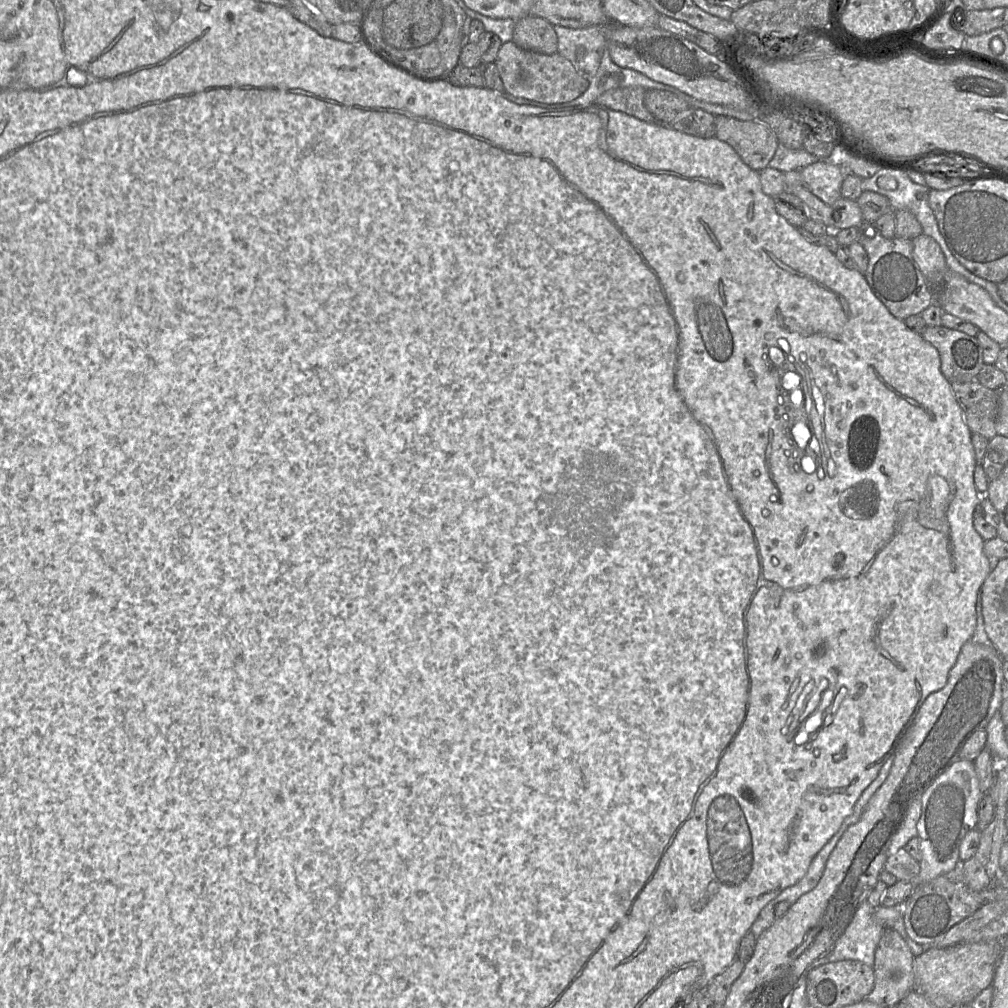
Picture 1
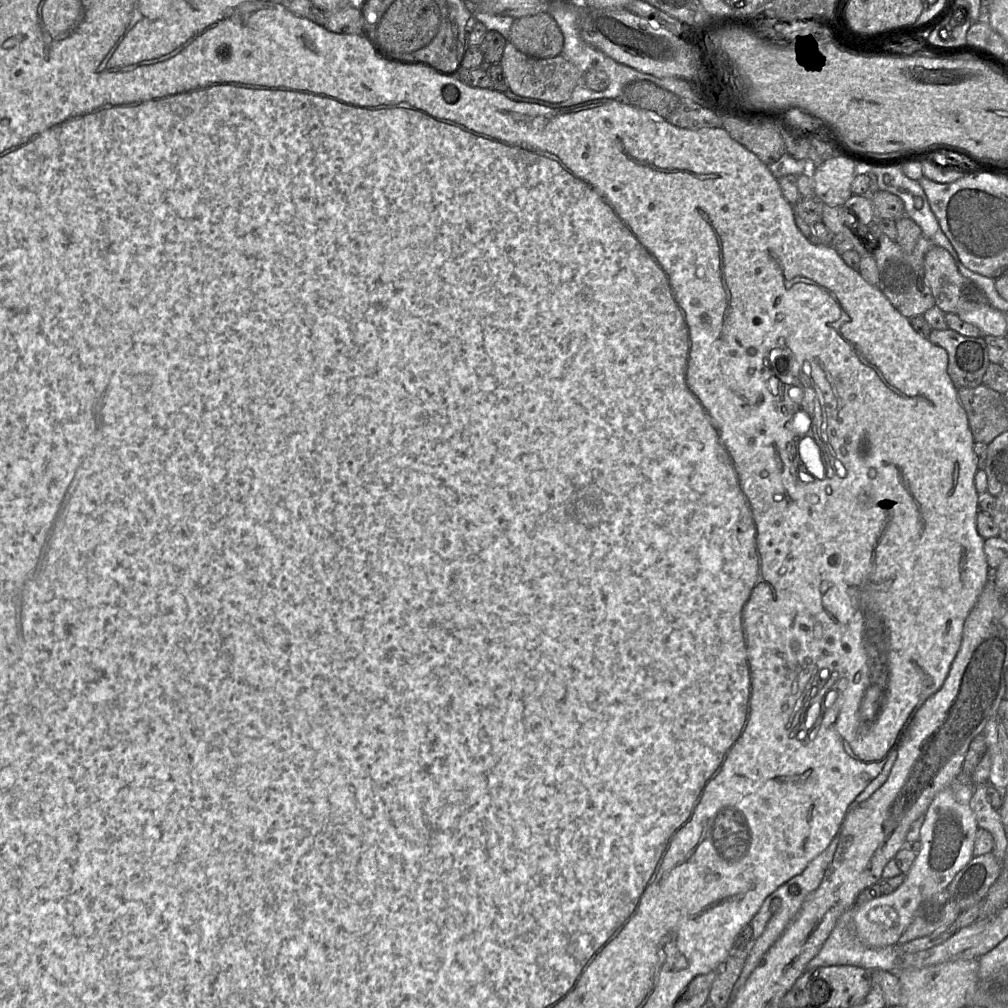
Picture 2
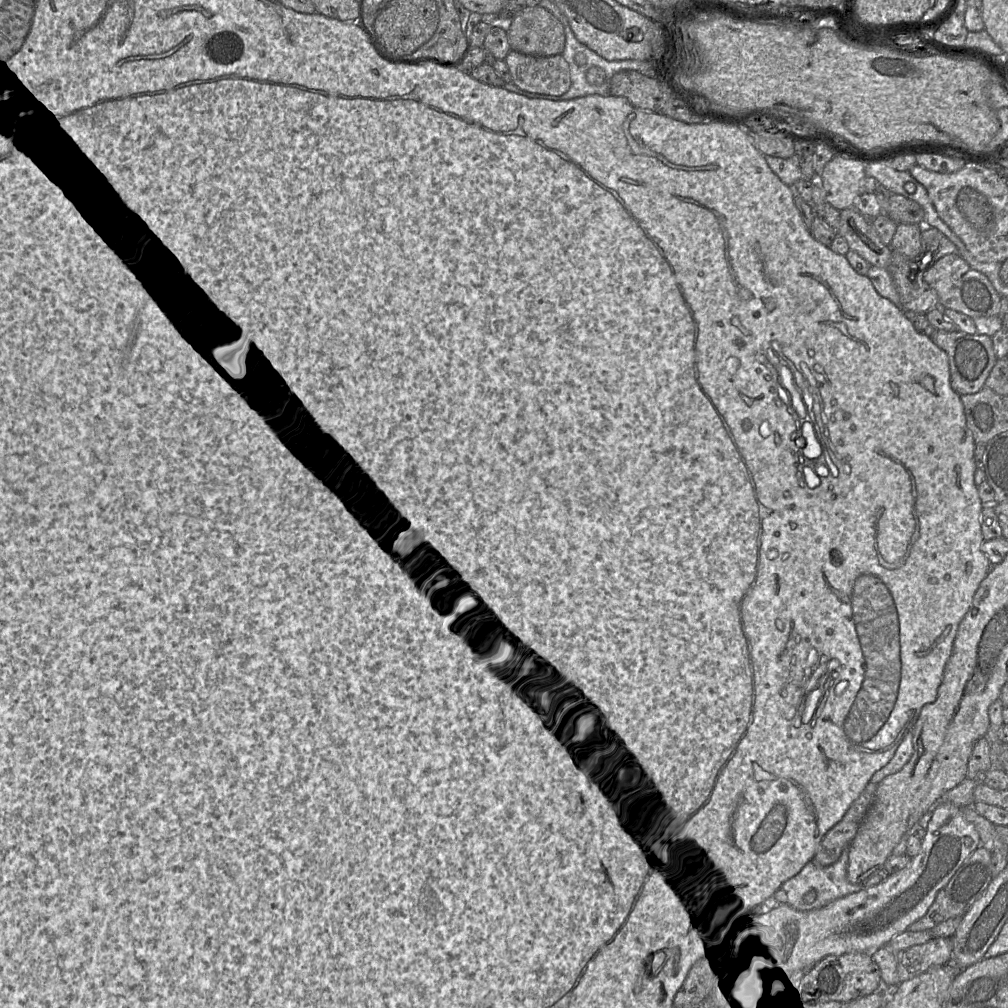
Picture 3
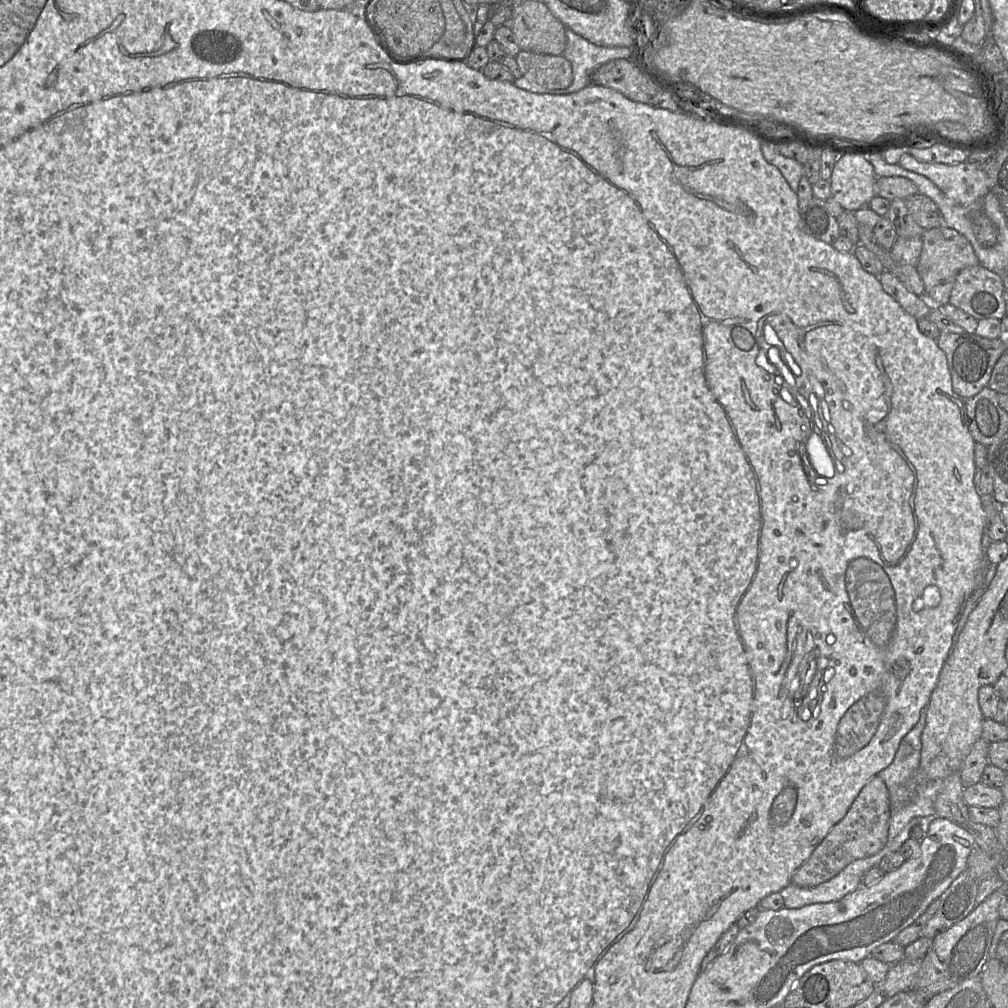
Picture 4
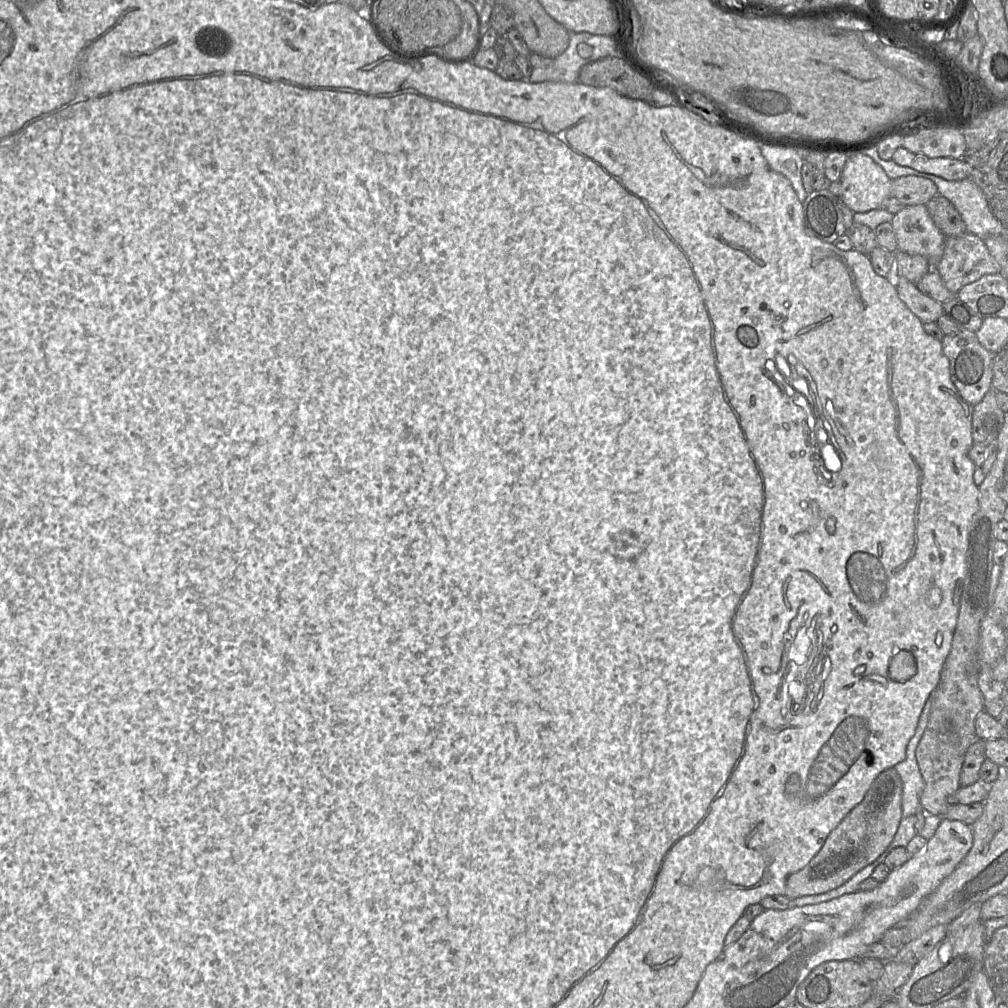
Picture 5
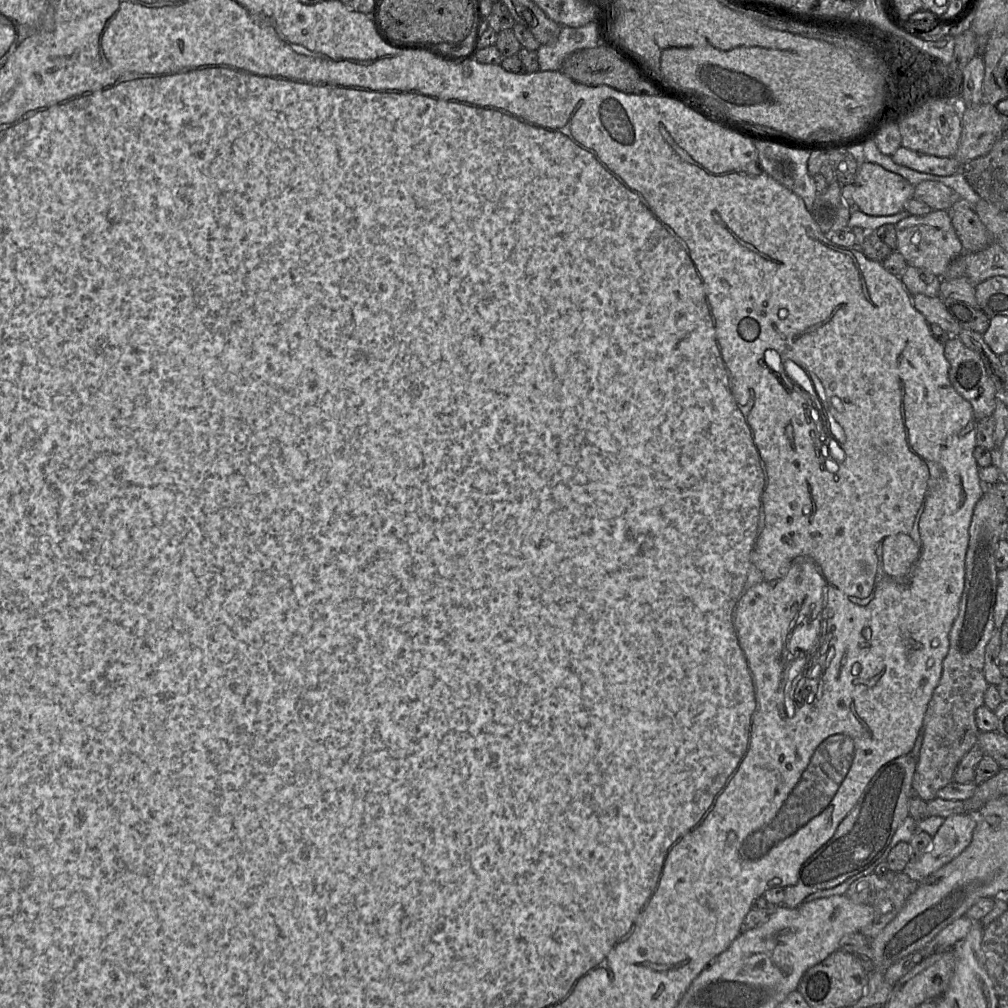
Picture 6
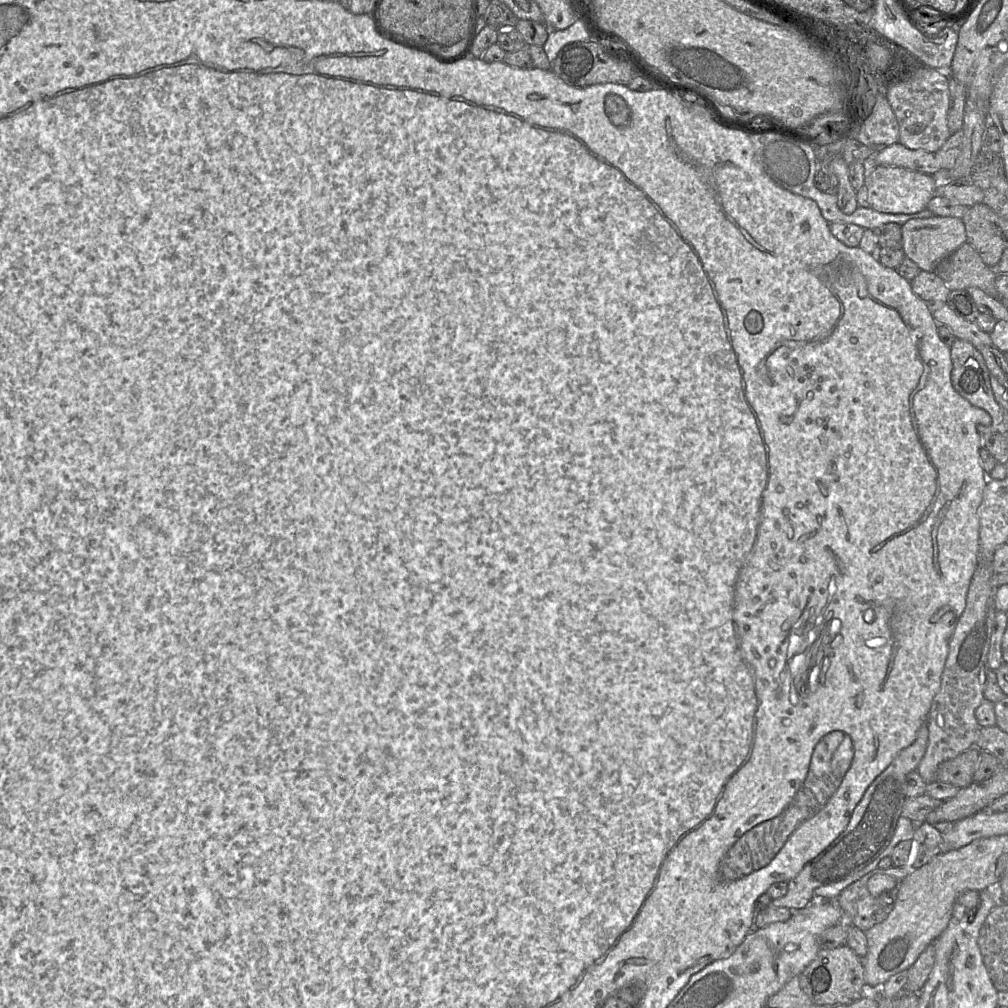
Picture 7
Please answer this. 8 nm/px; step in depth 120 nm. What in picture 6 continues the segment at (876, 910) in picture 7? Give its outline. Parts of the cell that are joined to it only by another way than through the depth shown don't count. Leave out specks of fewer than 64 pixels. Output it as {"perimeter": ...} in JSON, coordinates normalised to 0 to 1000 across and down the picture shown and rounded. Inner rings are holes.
{"perimeter":[[[882,864],[877,868],[866,865],[845,876],[838,888],[871,904],[868,913],[853,925],[863,933],[868,931],[889,910],[911,876],[896,864]]]}

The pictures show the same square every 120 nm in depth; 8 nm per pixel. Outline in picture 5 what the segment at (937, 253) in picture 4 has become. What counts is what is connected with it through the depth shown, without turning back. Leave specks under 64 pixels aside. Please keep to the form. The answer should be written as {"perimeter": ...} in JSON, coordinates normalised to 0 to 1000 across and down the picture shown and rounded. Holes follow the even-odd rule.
{"perimeter":[[[961,230],[938,235],[935,255],[926,267],[932,271],[938,286],[947,292],[977,273],[992,271],[992,264],[977,240]]]}

